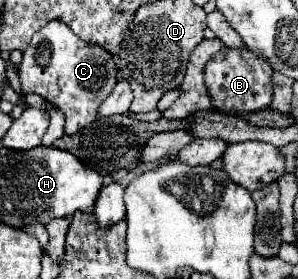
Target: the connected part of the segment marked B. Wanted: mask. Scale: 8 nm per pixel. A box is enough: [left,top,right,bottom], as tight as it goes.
[204,48,272,114]

